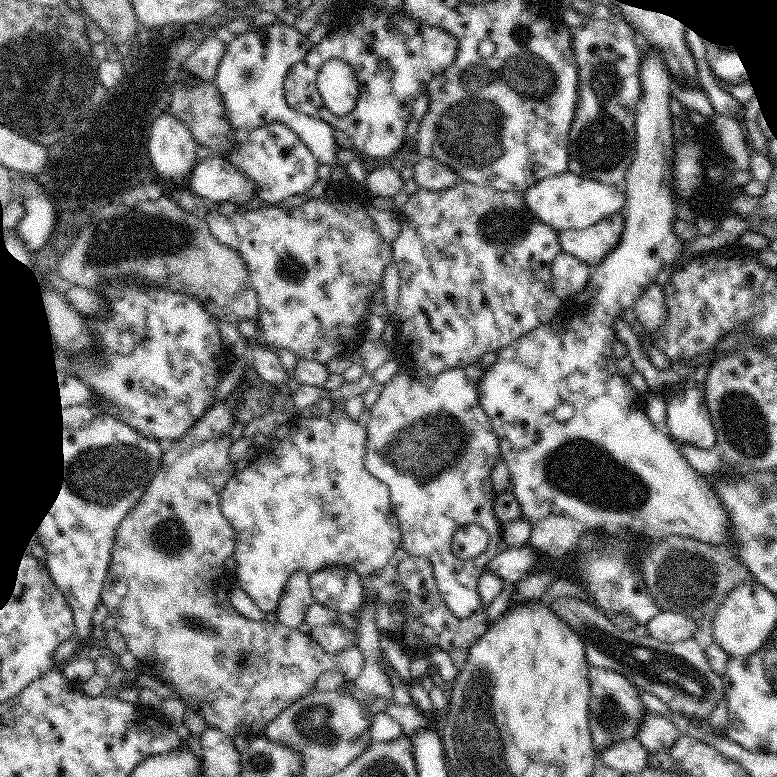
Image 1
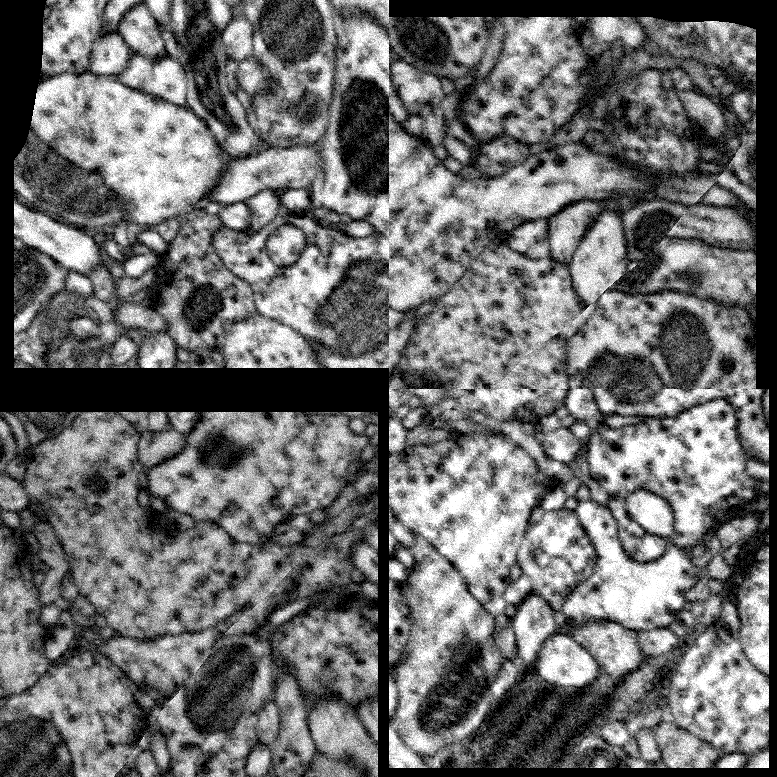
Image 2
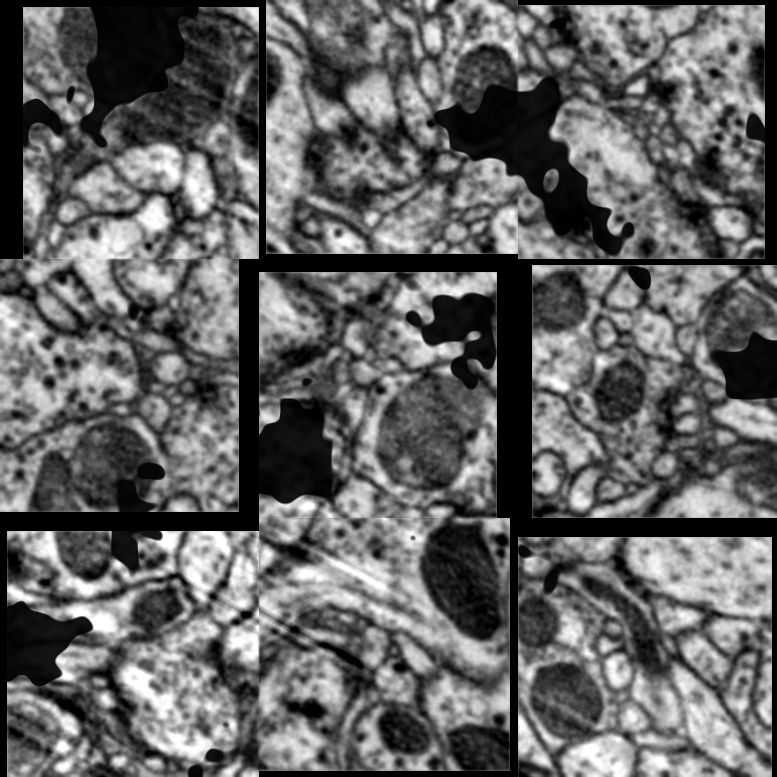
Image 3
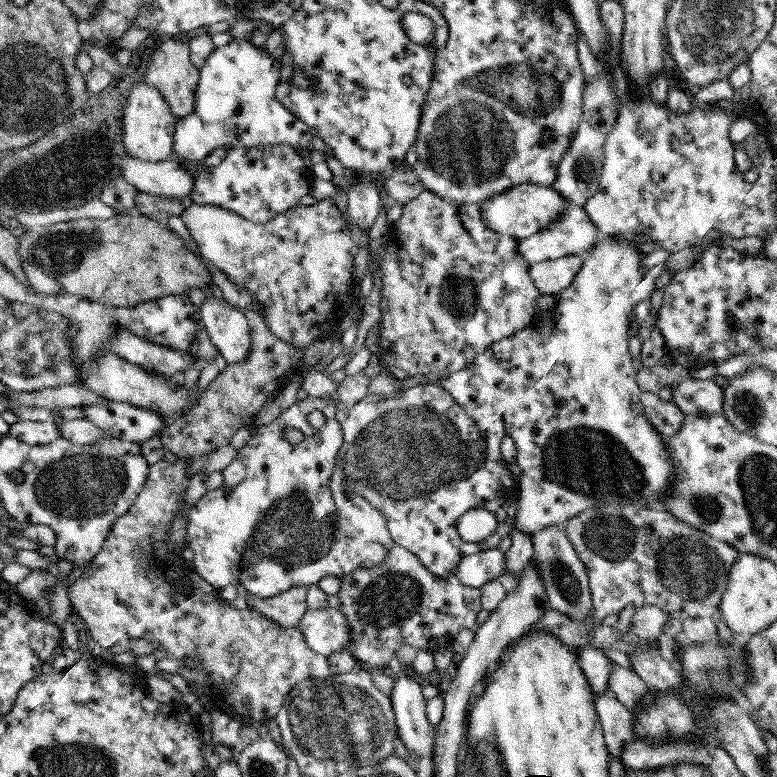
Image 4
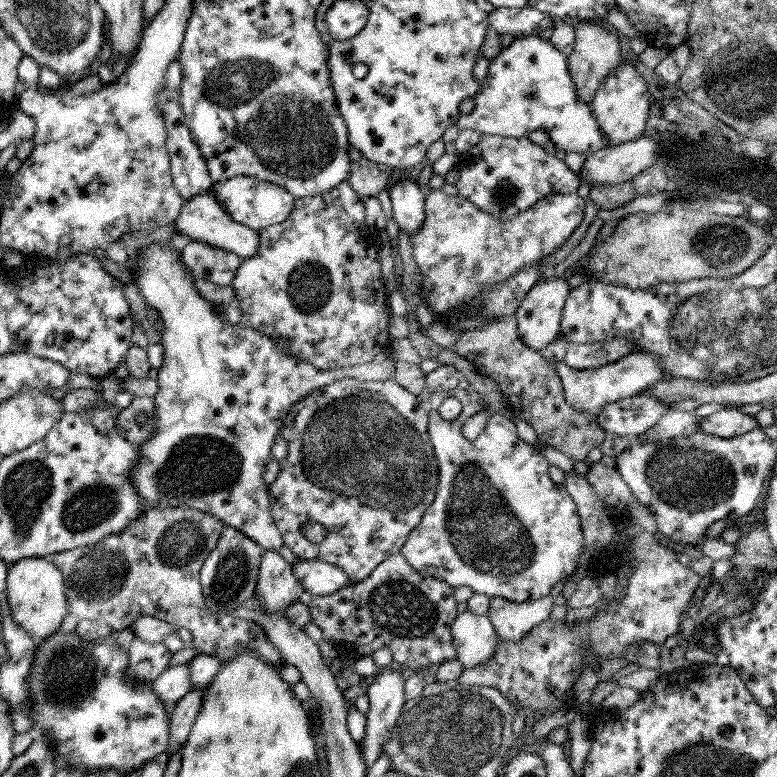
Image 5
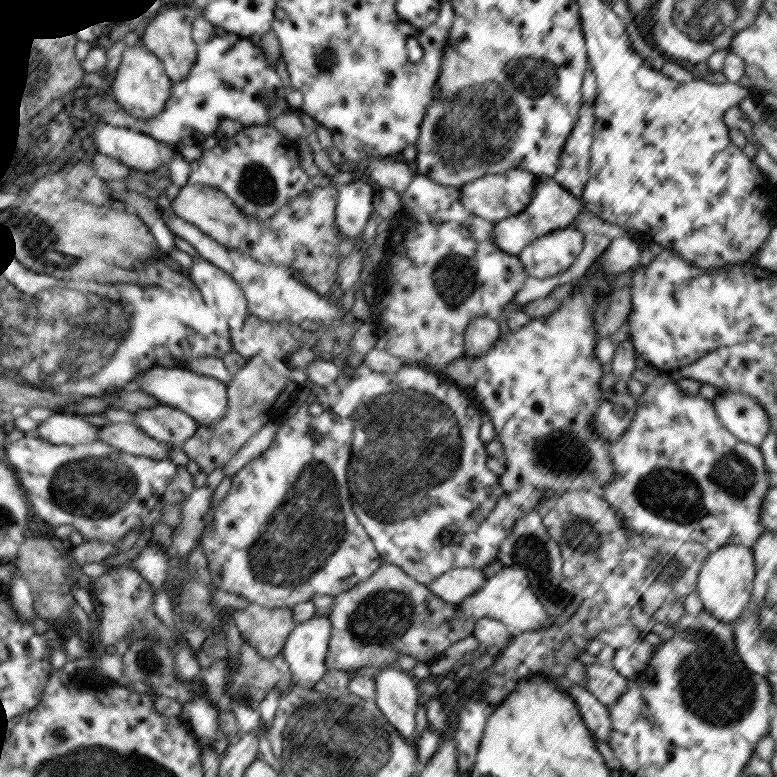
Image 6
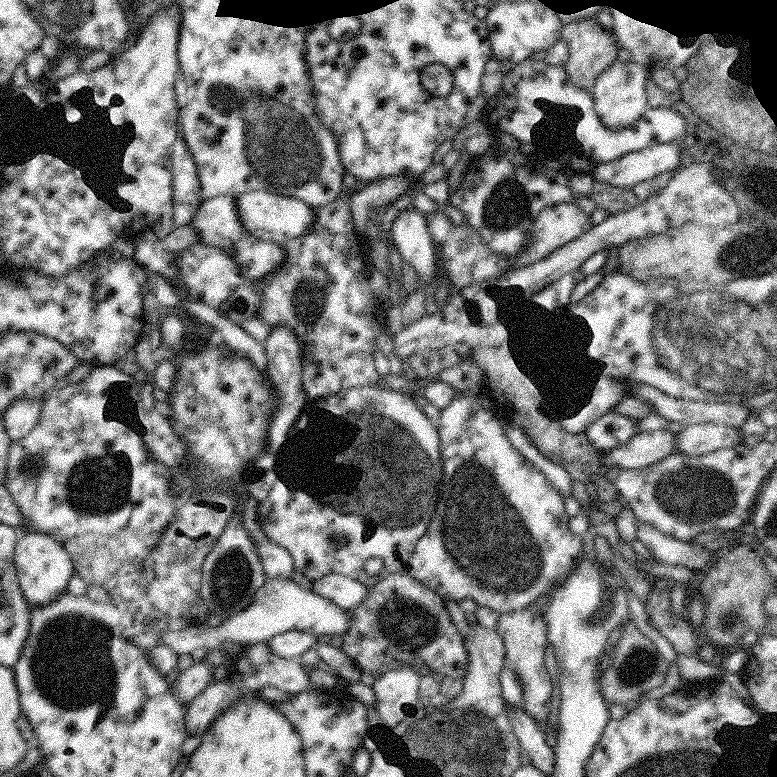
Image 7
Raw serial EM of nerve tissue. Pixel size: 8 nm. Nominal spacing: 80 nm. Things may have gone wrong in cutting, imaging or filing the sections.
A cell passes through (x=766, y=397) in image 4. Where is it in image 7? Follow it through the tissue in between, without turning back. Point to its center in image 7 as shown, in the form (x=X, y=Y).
(x=19, y=418)

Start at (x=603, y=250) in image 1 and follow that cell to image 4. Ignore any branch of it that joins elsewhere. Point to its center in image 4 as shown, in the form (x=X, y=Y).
(x=574, y=232)

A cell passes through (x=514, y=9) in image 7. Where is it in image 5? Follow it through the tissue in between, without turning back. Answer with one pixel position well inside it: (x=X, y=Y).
(x=527, y=22)

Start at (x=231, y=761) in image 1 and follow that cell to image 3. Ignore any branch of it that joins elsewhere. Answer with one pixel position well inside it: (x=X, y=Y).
(x=734, y=223)

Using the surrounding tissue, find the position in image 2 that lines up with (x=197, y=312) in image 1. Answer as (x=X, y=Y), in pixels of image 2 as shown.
(x=400, y=597)

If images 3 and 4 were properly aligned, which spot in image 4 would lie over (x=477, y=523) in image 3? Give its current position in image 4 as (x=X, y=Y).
(x=539, y=481)

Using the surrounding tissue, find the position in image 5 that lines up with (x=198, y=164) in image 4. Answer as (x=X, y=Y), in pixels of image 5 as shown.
(x=567, y=156)

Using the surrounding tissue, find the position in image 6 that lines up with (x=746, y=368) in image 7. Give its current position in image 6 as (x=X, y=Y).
(x=39, y=362)

